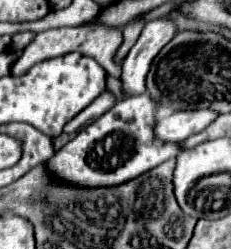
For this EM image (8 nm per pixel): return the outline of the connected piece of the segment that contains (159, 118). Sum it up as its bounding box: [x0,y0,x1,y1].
[154,99,214,143]

